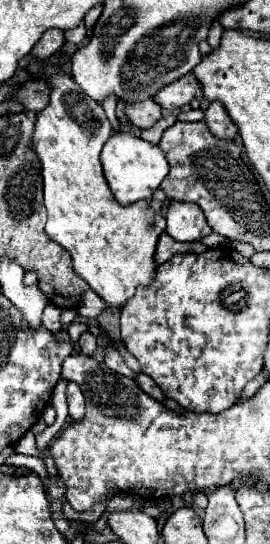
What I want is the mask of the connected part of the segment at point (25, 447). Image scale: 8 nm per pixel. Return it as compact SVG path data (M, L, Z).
M28 431L18 443L16 443L16 451L18 453L28 453L28 455L36 455L40 459L44 459L44 451L38 451L34 445L34 433Z

